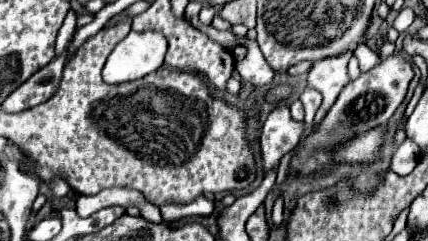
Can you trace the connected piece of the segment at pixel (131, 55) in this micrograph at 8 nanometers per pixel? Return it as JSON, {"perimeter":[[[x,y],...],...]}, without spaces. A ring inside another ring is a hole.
{"perimeter":[[[129,32],[107,56],[103,82],[123,84],[139,80],[163,66],[167,40],[161,32]]]}

